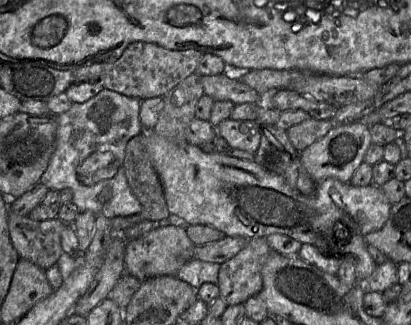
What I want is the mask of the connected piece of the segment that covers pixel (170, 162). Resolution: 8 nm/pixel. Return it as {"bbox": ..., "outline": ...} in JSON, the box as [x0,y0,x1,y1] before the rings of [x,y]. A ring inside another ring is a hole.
{"bbox":[142,130,392,255],"outline":[[[143,130],[142,134],[146,137],[146,151],[160,178],[169,213],[184,219],[188,225],[208,225],[222,231],[226,236],[239,236],[248,240],[266,238],[270,234],[283,234],[302,244],[311,244],[327,255],[326,249],[346,246],[354,235],[366,236],[378,231],[388,220],[392,204],[381,188],[374,184],[353,186],[327,178],[316,183],[313,195],[305,196],[291,188],[283,175],[265,170],[254,160],[240,160],[218,152],[205,153],[200,146],[174,143],[153,130]]]}

